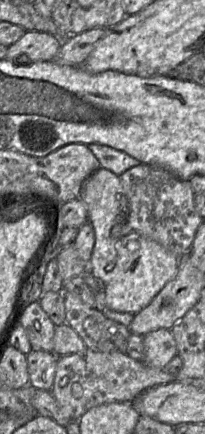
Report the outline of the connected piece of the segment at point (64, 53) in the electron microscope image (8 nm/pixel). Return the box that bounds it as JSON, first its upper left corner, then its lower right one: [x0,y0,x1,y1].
[53,28,106,66]

